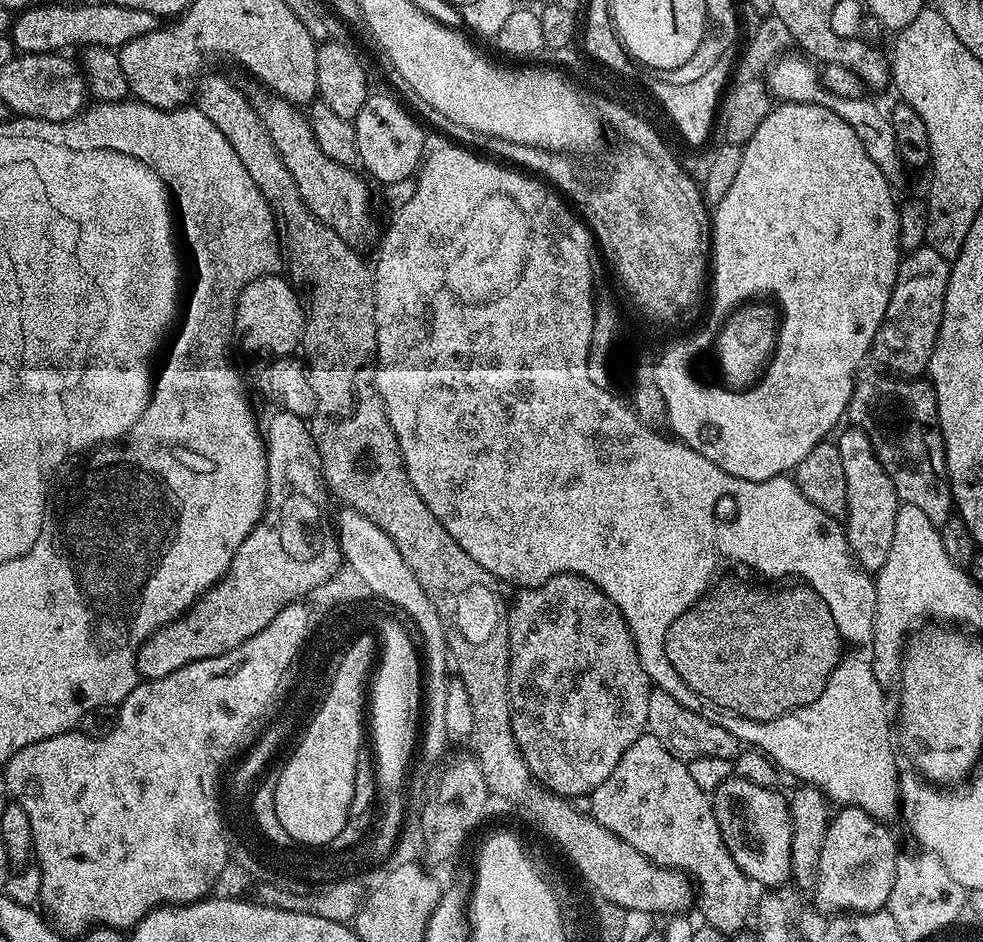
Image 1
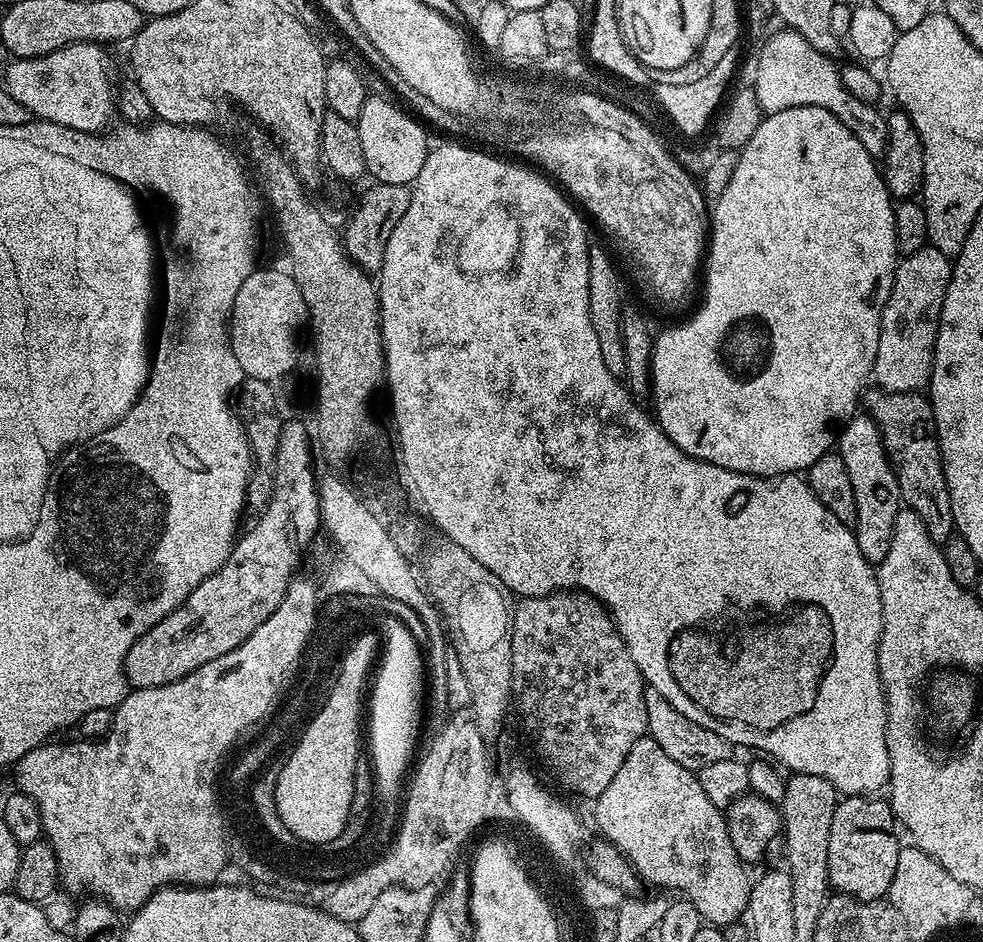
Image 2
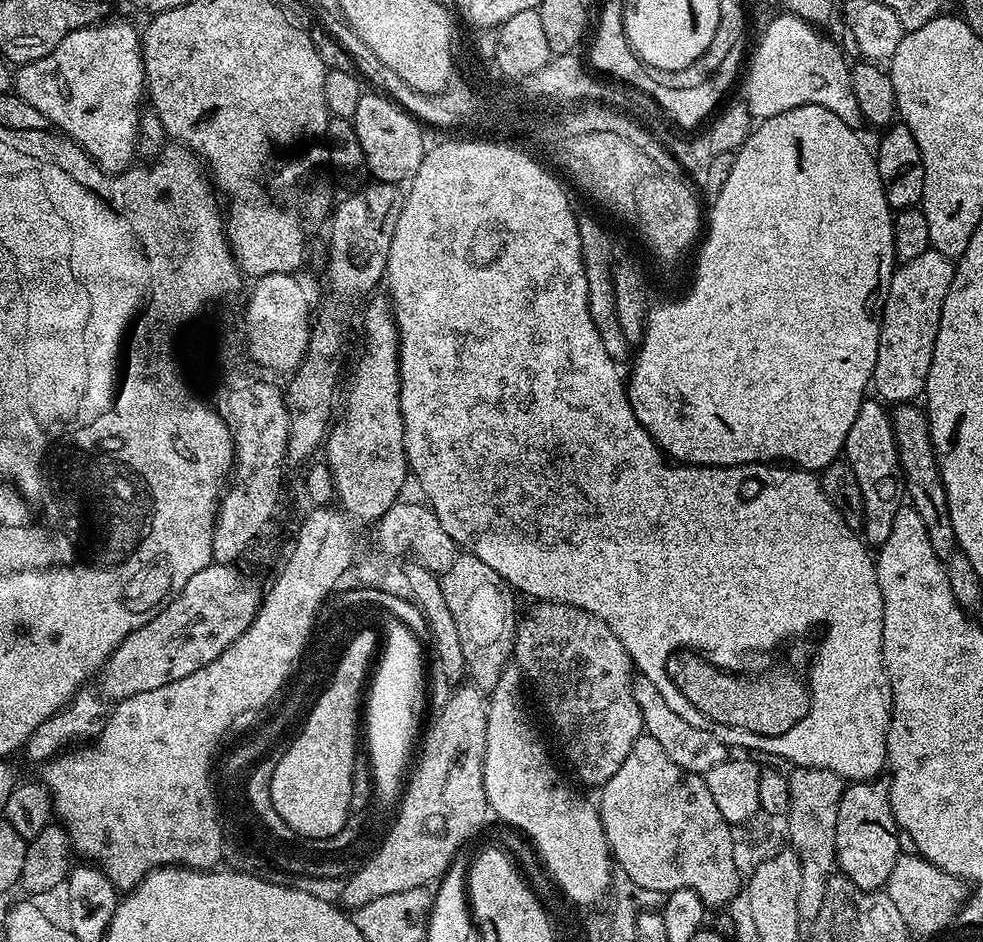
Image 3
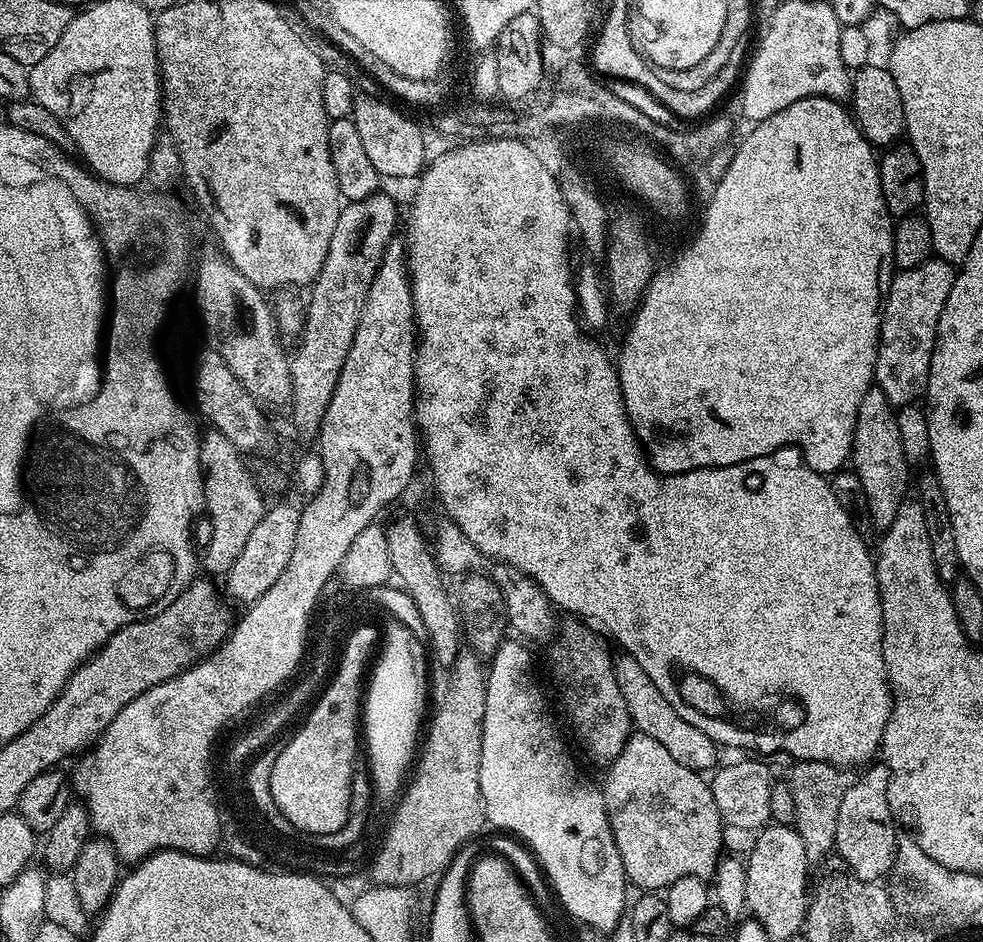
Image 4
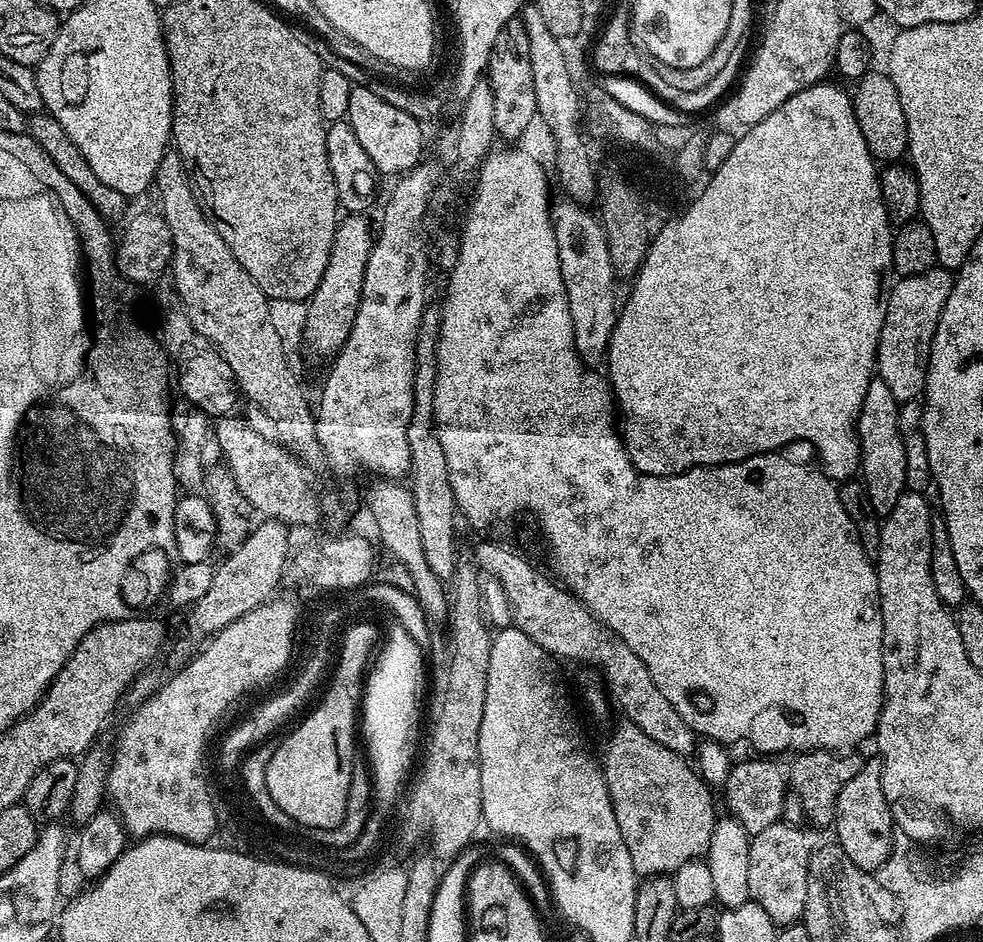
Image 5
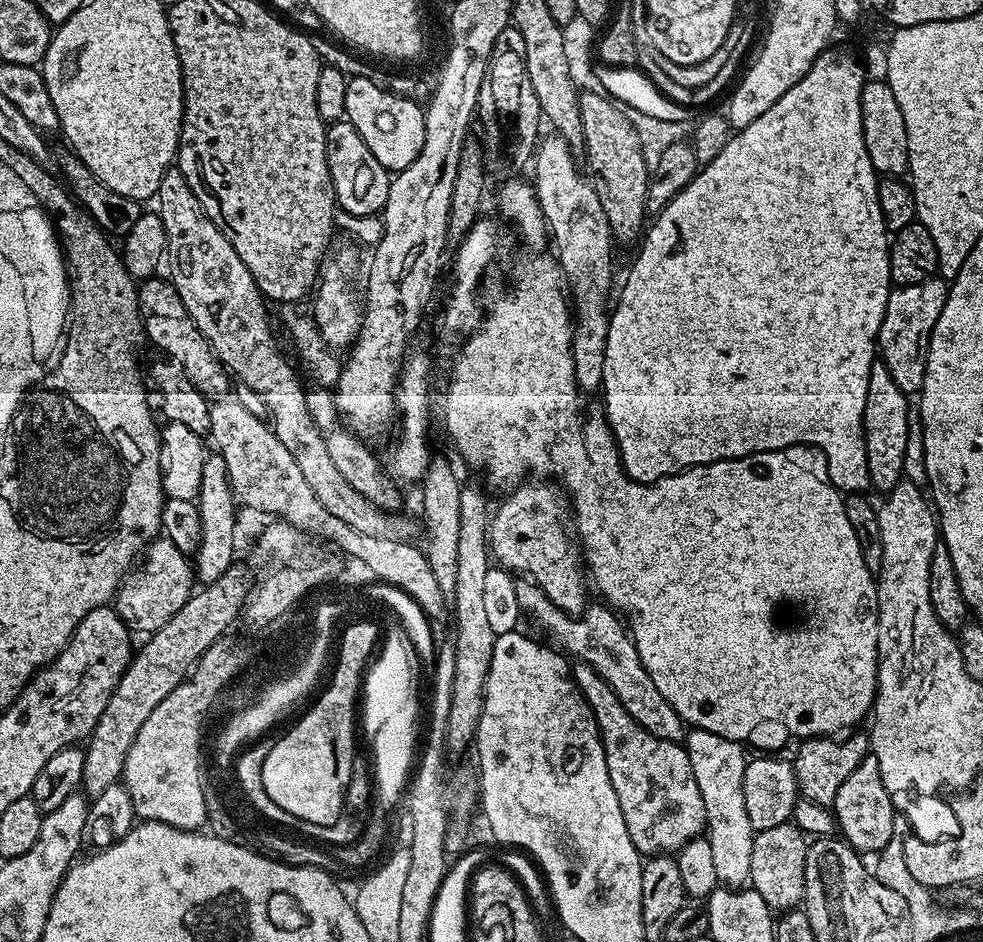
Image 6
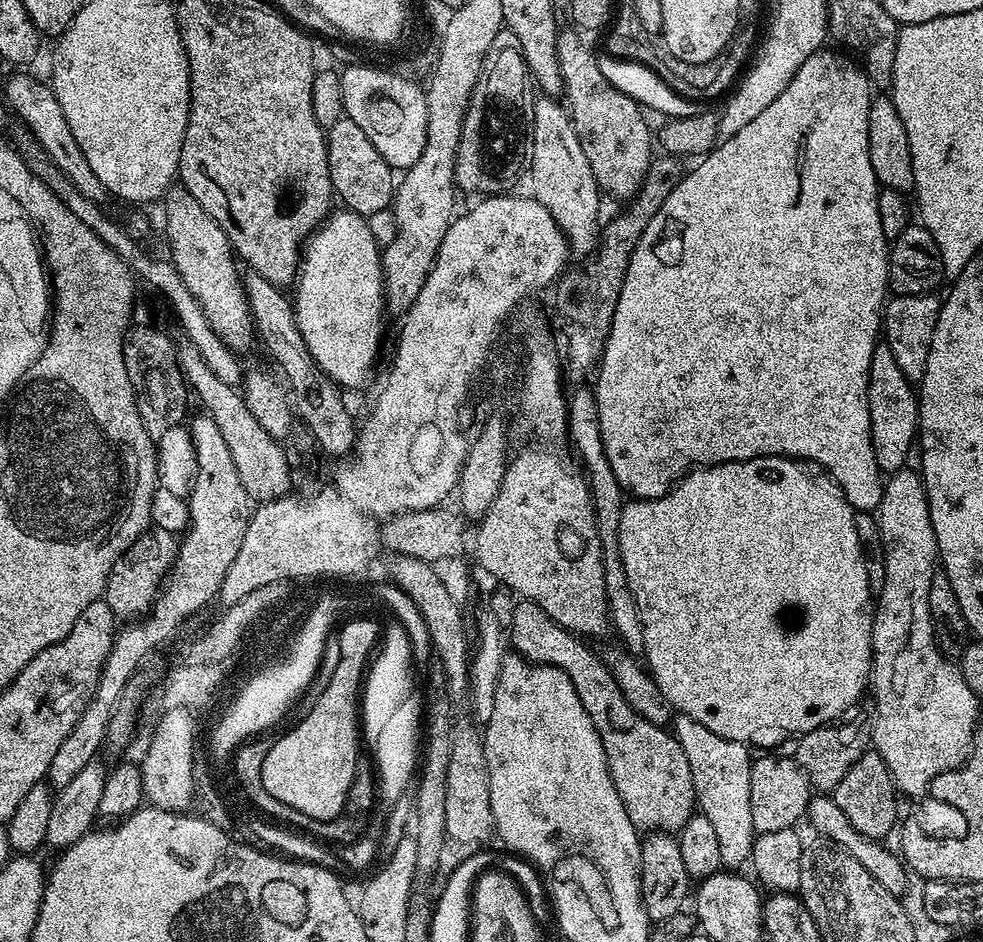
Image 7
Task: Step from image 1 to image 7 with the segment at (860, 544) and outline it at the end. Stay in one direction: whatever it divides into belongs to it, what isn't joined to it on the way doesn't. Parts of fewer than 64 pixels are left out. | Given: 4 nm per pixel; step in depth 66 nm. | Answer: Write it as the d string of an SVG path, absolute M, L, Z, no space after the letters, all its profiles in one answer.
M877 343L868 375L868 409L870 410L870 434L874 442L874 458L878 460L881 473L899 472L909 463L908 455L913 455L918 440L920 410L918 396L913 381L907 380L890 354L890 346Z

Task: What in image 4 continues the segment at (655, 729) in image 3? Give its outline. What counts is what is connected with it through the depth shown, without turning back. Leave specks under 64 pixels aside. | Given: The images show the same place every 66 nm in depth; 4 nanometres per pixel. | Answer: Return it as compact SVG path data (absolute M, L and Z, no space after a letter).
M620 654L615 657L615 661L618 686L622 690L622 698L626 698L626 710L632 719L633 729L654 738L654 742L660 743L676 761L682 762L682 766L690 766L690 770L704 774L715 769L718 764L718 745L706 734L702 734L698 726L690 726L690 722L686 722L686 718L682 718L682 714L678 714L678 710L666 702L662 690L654 686L646 670L638 666L633 656Z

